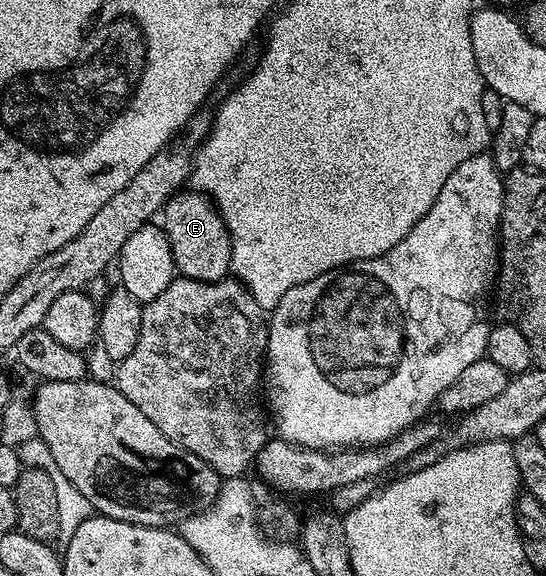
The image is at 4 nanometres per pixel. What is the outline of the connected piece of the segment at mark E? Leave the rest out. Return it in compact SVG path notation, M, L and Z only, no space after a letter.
M196 190L178 192L165 204L164 216L163 227L171 246L173 266L180 275L199 282L215 282L230 275L233 263L229 231L217 205L206 193Z

